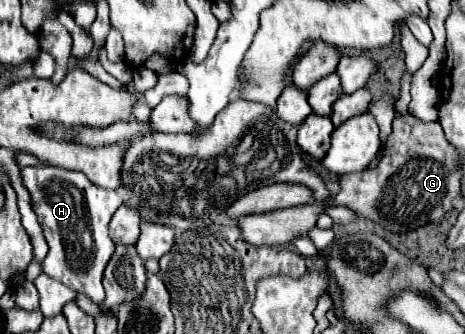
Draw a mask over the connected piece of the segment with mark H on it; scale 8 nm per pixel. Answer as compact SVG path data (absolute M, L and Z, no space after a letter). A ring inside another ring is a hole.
M54 166L22 168L22 184L30 192L32 208L50 246L50 252L42 262L42 272L68 288L86 294L100 306L104 298L102 272L114 252L114 242L108 236L108 222L122 204L120 194L94 186L82 172Z

